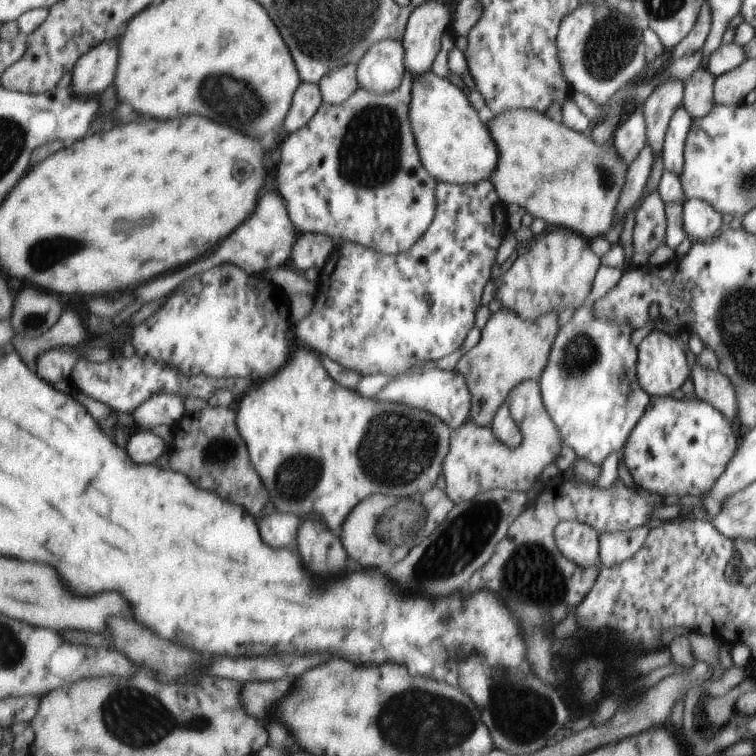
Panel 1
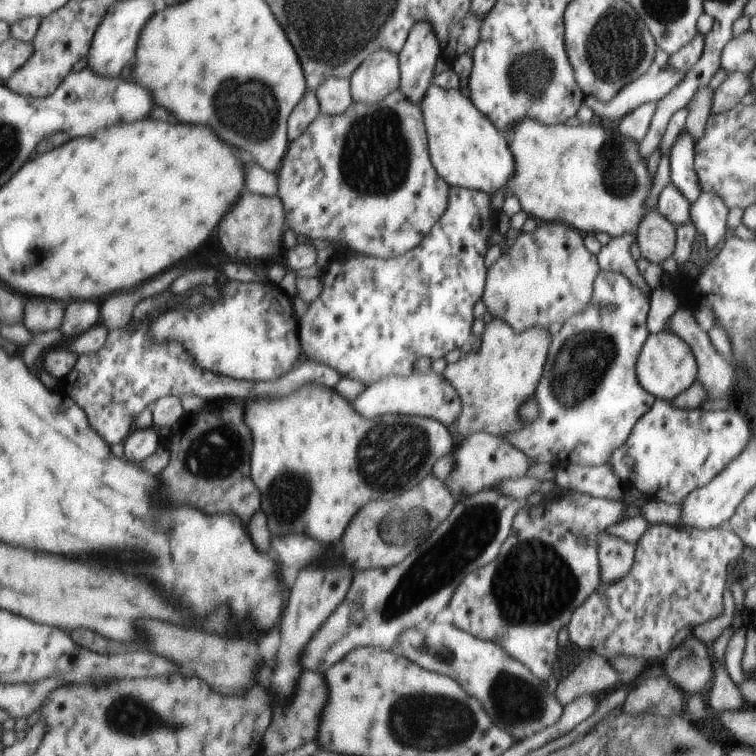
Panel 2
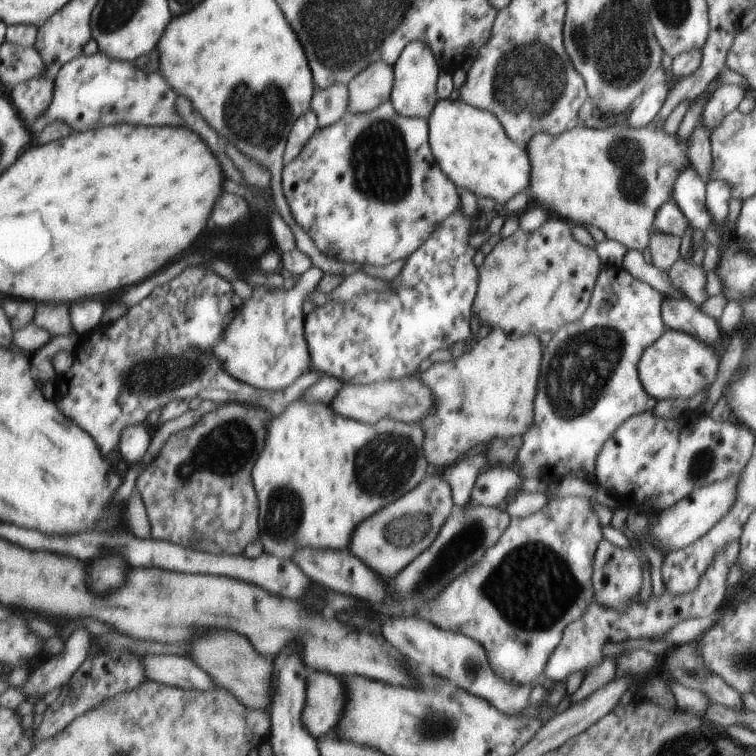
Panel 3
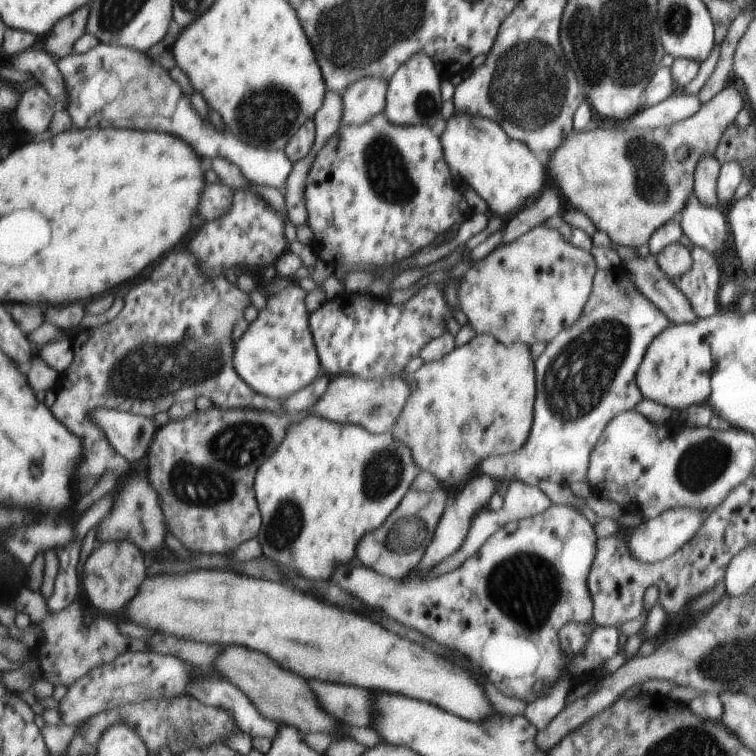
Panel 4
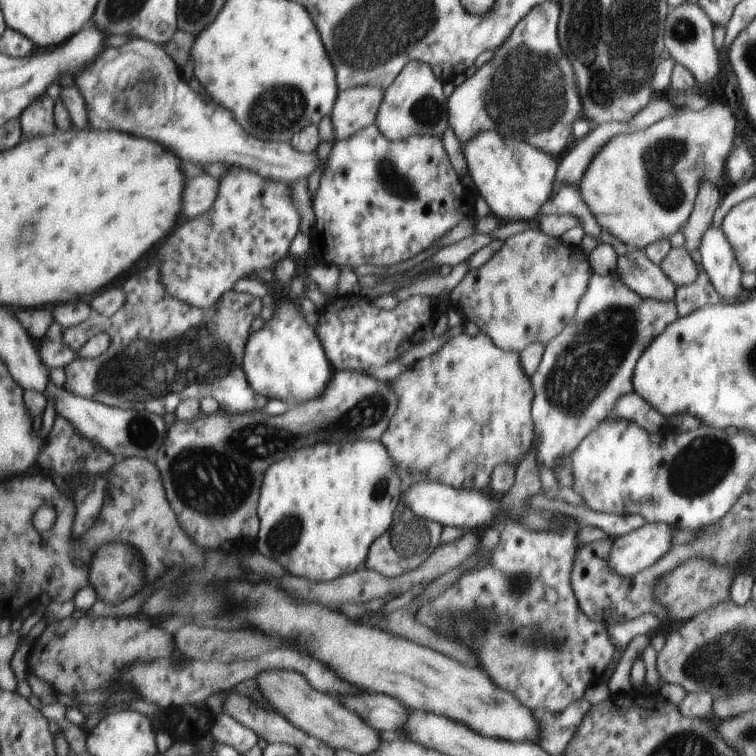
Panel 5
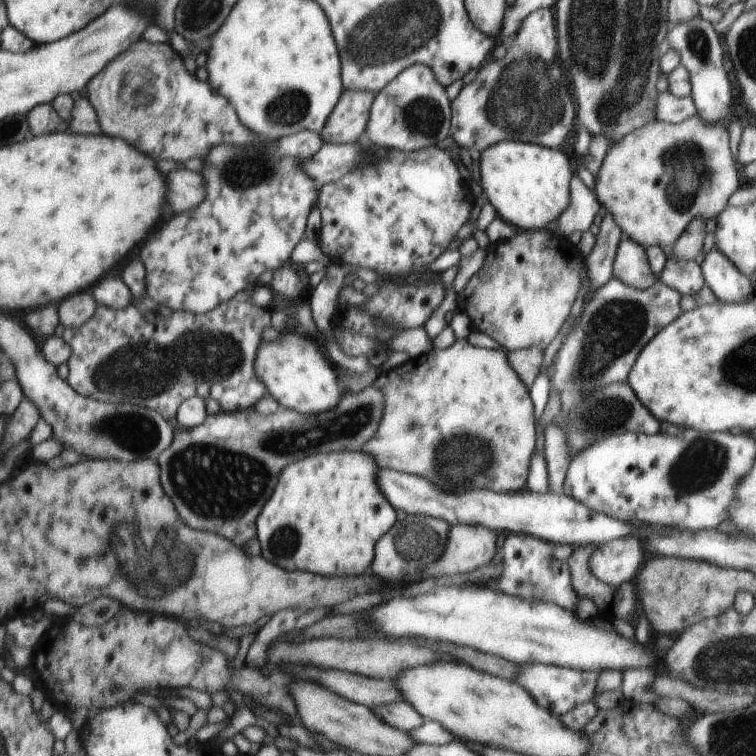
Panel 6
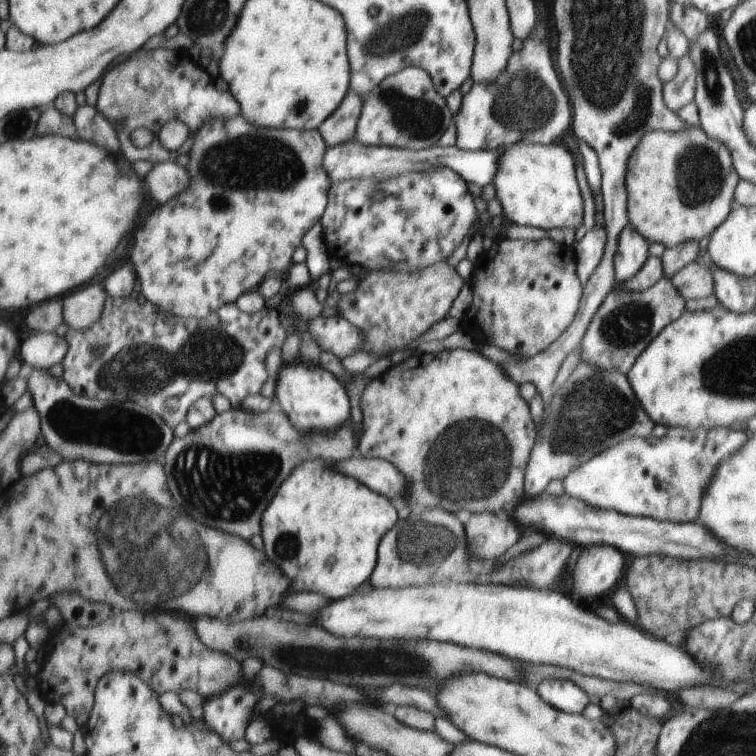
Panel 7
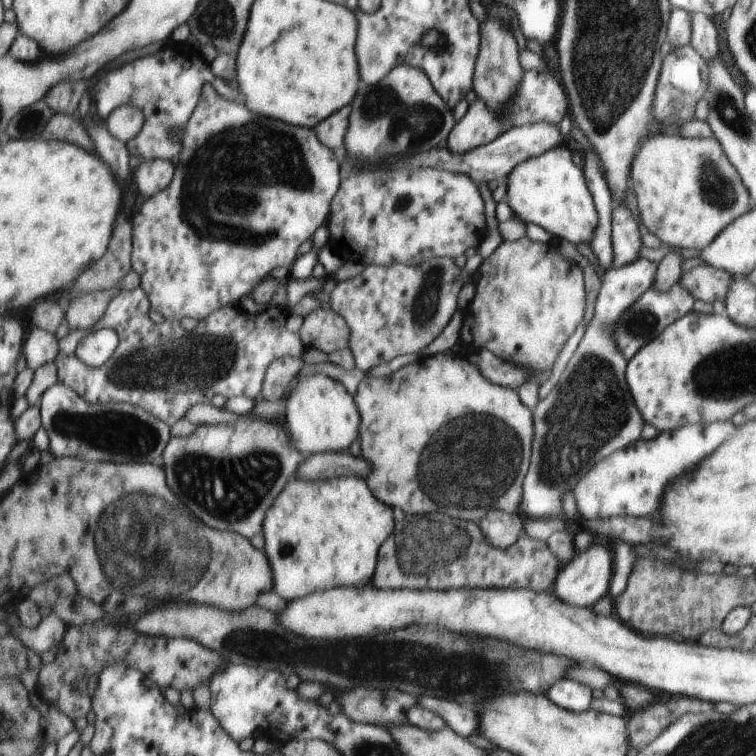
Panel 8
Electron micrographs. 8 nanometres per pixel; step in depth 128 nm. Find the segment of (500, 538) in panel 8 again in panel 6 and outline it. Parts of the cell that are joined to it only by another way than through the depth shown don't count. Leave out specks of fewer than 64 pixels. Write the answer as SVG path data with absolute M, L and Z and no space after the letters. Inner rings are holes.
M481 526L450 527L450 542L440 556L442 560L436 560L432 566L427 566L426 570L420 572L420 576L454 576L490 565L496 554L498 535L499 533Z

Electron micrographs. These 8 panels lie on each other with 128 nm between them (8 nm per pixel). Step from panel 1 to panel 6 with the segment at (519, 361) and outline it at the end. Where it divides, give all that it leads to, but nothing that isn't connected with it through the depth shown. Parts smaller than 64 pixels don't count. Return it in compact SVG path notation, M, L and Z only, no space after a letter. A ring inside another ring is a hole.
M456 339L447 349L433 349L388 373L378 374L374 386L385 394L386 408L377 434L365 444L362 451L372 455L382 469L429 478L434 483L438 482L444 490L452 486L456 490L466 490L466 486L492 488L499 493L526 490L532 452L536 448L534 406L528 396L528 388L508 364L506 354L505 349L476 347L468 343L467 339ZM480 470L486 476L482 480L476 476L468 484L466 480Z

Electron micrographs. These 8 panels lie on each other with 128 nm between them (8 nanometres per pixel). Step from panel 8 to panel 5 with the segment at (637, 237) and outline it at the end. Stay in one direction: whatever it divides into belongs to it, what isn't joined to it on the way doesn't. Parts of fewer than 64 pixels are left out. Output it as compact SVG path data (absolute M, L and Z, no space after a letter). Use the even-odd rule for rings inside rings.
M629 249L625 256L618 257L615 272L641 297L660 302L672 301L675 297L677 286L642 249Z

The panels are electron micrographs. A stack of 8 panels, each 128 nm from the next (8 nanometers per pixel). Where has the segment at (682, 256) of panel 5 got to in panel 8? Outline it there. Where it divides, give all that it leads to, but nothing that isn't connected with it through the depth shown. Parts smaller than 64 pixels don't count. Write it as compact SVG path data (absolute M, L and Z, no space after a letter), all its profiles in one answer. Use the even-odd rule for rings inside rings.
M703 263L681 274L681 285L695 301L705 303L723 301L728 294L734 276L726 270Z

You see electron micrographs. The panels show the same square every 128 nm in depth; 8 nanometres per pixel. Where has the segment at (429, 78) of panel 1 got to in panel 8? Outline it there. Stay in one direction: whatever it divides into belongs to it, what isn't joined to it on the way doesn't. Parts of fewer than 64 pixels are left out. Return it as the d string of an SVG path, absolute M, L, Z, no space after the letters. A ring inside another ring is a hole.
M566 144L518 164L510 172L506 188L505 200L521 222L548 230L556 240L565 240L576 246L590 244L598 226L598 210L586 185L584 170L574 164Z

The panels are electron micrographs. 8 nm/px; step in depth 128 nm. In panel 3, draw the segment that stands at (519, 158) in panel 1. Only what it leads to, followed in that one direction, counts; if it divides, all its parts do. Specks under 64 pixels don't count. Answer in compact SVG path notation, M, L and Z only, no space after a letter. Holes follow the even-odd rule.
M578 122L577 126L569 131L564 131L560 135L539 132L528 141L525 151L529 155L532 162L532 176L529 180L529 190L532 194L531 206L542 206L553 216L561 217L569 221L570 224L582 225L586 228L596 226L604 232L606 239L615 240L626 246L628 250L637 250L643 252L649 246L649 240L653 232L653 223L656 222L658 207L661 207L666 201L669 201L672 194L672 186L668 182L668 192L664 196L650 196L646 194L646 184L648 182L628 182L626 176L630 178L630 172L634 168L634 164L638 164L640 168L644 164L648 164L648 158L652 158L652 162L656 164L666 164L668 160L672 162L672 158L666 158L662 152L656 154L644 154L646 148L662 148L666 152L666 148L680 148L678 150L678 158L676 158L676 174L678 170L682 170L689 162L689 138L687 145L682 145L676 140L677 133L668 136L668 134L658 134L662 129L656 129L651 125L642 128L630 128L628 126L614 124L610 128L587 128Z

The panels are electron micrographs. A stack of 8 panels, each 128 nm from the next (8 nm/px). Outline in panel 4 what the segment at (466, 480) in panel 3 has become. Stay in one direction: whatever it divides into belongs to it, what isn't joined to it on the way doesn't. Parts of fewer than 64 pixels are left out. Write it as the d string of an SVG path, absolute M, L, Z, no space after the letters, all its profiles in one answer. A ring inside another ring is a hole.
M620 266L609 271L597 269L593 280L592 294L585 304L584 314L572 327L560 331L537 360L537 402L532 434L517 451L482 460L485 475L494 477L501 486L491 498L490 509L500 510L503 504L503 491L512 480L522 480L530 486L540 480L549 480L573 486L586 480L592 452L595 450L605 428L616 416L632 411L643 400L636 382L638 367L644 358L648 345L671 325L668 316L639 291L630 274Z

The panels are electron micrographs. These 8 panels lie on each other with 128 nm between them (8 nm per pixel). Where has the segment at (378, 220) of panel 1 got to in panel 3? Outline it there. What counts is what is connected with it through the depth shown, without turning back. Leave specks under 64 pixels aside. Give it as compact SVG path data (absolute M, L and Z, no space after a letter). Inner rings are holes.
M390 99L376 107L373 111L353 113L346 111L338 122L327 127L318 126L312 139L307 142L300 154L286 164L281 176L282 192L285 194L289 211L294 220L308 233L320 252L339 261L356 264L372 264L372 266L386 266L400 258L408 258L432 234L439 222L453 214L460 207L460 196L456 186L442 172L436 164L429 143L429 126L424 117L407 117L401 115L393 107Z

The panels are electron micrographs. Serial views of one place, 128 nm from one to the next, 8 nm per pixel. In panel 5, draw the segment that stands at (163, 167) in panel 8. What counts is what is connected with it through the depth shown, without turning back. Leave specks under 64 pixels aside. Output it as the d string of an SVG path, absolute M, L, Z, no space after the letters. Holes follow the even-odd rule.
M204 174L190 180L190 196L186 196L186 216L196 218L212 208L218 196L218 180Z

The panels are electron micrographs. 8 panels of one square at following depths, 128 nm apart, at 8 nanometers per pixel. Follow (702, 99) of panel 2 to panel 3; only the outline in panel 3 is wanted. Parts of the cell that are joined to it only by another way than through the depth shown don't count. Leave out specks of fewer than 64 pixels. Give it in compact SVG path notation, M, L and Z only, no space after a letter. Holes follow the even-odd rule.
M701 122L695 127L689 136L689 162L698 171L702 180L707 184L710 180L709 174L712 172L711 164L711 144L709 139L709 132Z

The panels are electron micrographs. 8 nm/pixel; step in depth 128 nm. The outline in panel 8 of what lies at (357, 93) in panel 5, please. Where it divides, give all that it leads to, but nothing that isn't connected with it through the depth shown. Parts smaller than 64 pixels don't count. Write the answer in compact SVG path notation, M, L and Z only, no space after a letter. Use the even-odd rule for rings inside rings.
M348 103L340 111L334 112L333 115L318 123L314 128L321 143L337 153L344 148L345 136L349 130L350 115L352 115L351 106L352 103Z

